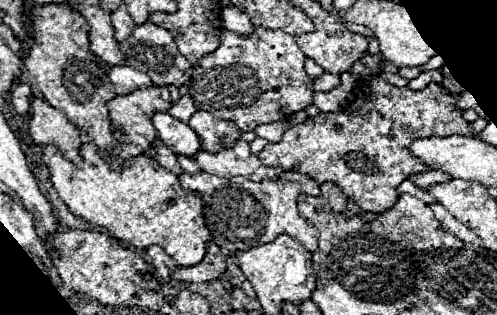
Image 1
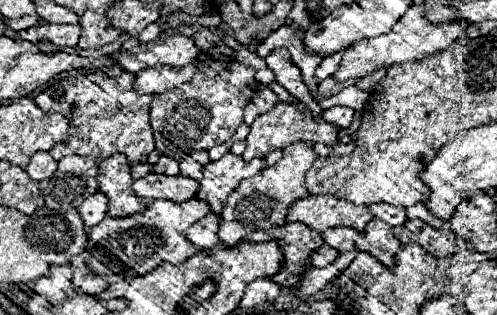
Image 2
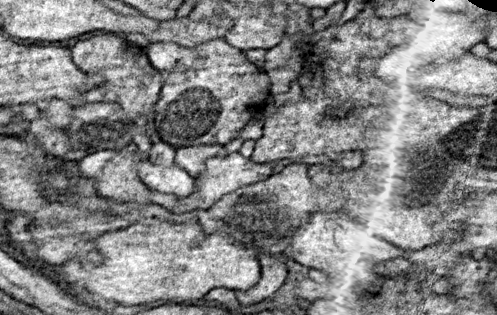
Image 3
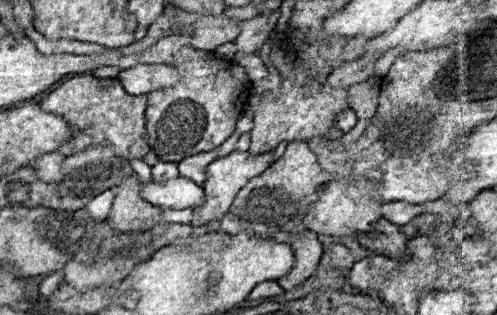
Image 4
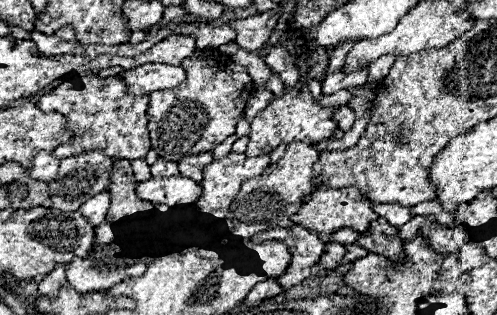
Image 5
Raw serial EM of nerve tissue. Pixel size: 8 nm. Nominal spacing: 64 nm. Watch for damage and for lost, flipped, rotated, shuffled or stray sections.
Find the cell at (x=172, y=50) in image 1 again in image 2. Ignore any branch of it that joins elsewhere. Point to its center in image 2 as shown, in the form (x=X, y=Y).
(x=78, y=179)

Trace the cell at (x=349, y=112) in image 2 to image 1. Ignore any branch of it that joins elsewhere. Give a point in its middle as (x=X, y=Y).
(x=332, y=194)

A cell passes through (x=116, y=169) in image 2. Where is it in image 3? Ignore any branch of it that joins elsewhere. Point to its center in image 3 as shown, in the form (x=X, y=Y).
(x=119, y=182)

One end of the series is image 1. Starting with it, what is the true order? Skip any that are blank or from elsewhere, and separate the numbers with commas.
1, 3, 4, 5, 2

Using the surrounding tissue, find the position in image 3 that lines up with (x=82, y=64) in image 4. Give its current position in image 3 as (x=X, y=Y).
(x=117, y=24)

